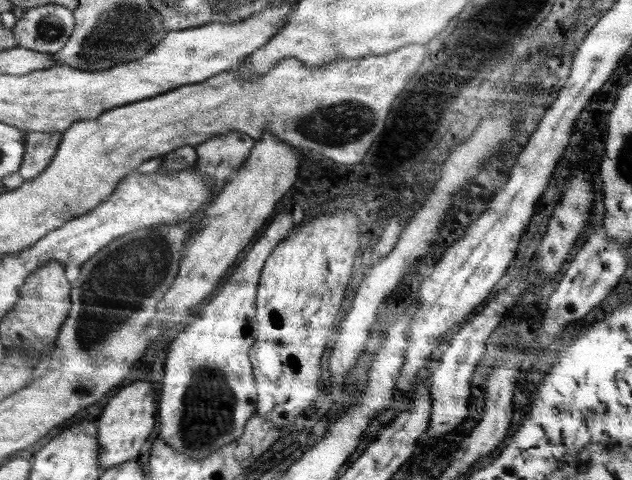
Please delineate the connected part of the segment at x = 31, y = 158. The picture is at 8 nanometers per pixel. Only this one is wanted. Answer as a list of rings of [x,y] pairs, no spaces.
[[[29,131],[25,134],[25,154],[18,170],[24,181],[33,180],[51,164],[61,139],[59,132]]]

